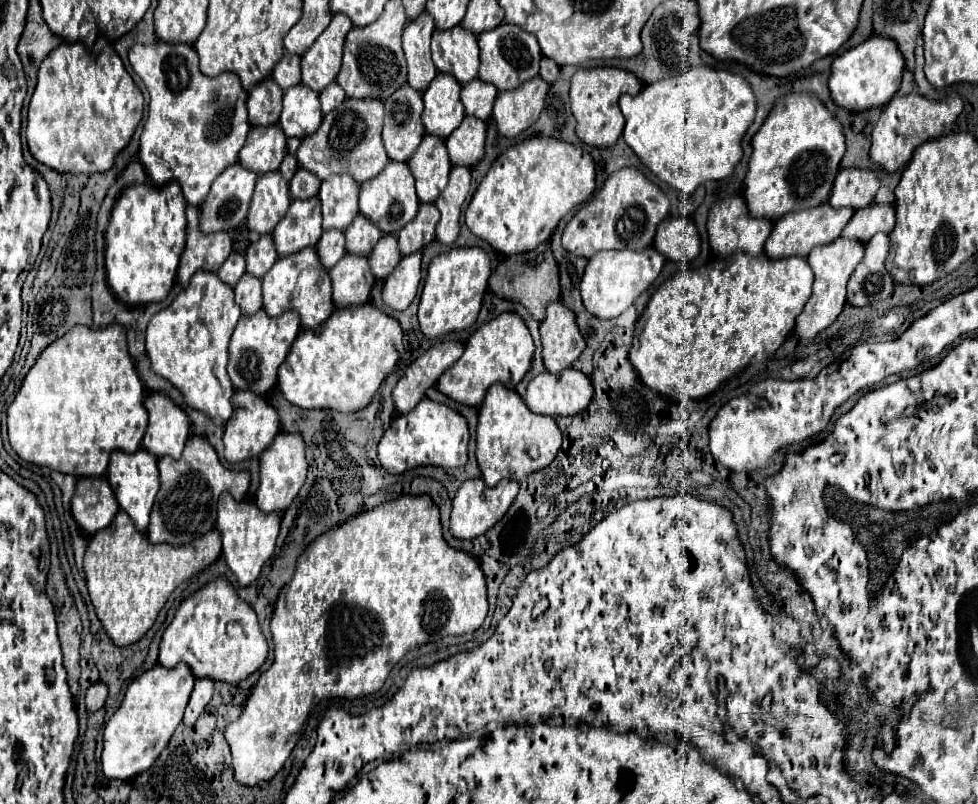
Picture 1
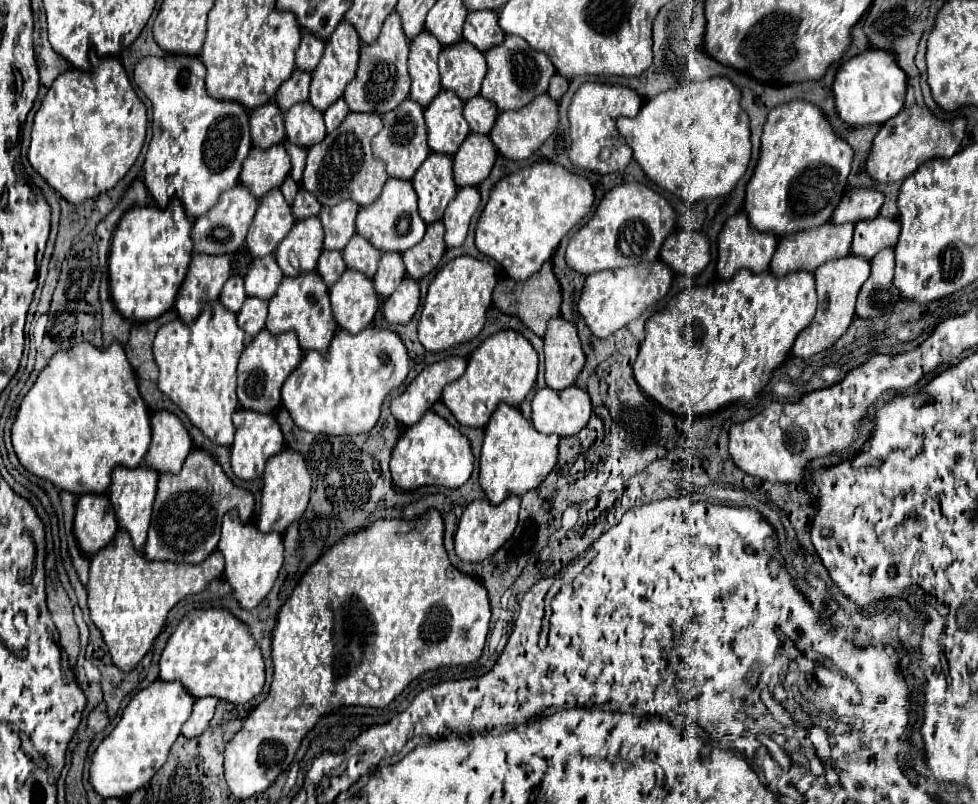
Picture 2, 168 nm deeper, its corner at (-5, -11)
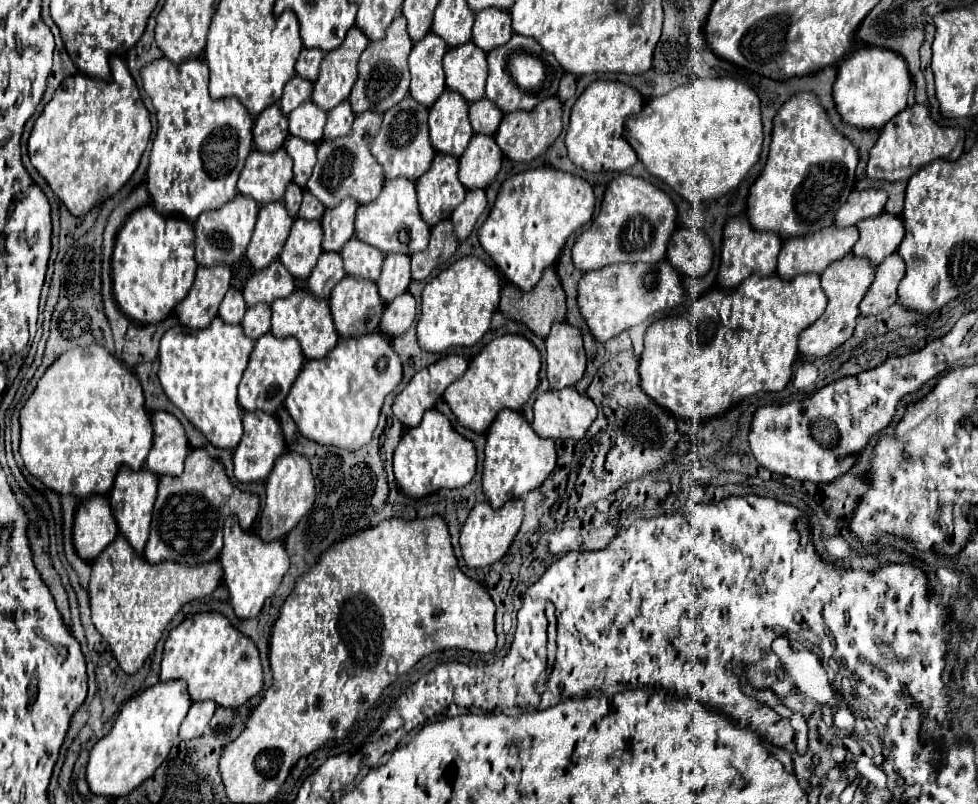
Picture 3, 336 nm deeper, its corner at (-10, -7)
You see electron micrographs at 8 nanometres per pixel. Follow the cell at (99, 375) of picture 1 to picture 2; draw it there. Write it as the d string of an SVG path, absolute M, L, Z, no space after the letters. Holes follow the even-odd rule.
M90 342L54 354L48 366L24 396L12 424L12 446L20 464L34 476L50 480L60 490L72 494L106 492L114 466L140 466L150 446L150 412L138 392L136 372L122 346L96 348Z

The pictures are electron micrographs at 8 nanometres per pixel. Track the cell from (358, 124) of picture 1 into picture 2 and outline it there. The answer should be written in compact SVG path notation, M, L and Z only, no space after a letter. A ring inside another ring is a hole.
M350 112L334 132L326 134L326 138L320 144L308 148L302 188L314 192L322 206L334 206L342 200L354 200L360 206L372 204L378 198L384 182L388 180L386 164L374 158L370 150L370 142L382 130L382 126L384 124L378 114Z

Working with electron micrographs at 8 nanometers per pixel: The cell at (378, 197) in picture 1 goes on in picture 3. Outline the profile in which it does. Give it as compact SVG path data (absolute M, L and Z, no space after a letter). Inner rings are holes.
M407 178L385 180L381 194L373 202L361 204L357 208L355 236L359 240L363 240L365 244L379 248L383 254L403 252L403 254L411 256L419 250L425 250L429 244L429 226L423 222L423 218L419 214L415 184Z

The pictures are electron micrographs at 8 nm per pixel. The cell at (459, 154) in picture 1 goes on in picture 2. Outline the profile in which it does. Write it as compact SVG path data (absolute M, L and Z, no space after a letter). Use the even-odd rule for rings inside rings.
M468 134L466 142L454 154L454 180L458 186L478 186L492 170L496 146L486 134Z

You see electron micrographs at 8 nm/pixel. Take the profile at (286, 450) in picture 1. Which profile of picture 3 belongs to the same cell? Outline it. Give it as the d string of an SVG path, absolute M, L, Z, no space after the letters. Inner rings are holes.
M285 452L281 458L277 458L267 482L265 482L265 508L261 512L259 520L259 536L265 542L271 540L281 540L297 522L311 510L315 502L315 486L313 486L313 474L311 474L311 464L307 458L295 454L295 452Z

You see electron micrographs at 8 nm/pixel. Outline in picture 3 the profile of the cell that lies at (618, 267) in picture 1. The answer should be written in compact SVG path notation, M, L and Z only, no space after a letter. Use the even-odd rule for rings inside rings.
M623 262L611 264L599 270L585 272L577 286L577 306L581 316L585 318L591 336L597 342L607 342L619 336L623 330L641 324L649 316L673 308L682 303L684 289L680 274L669 262Z

